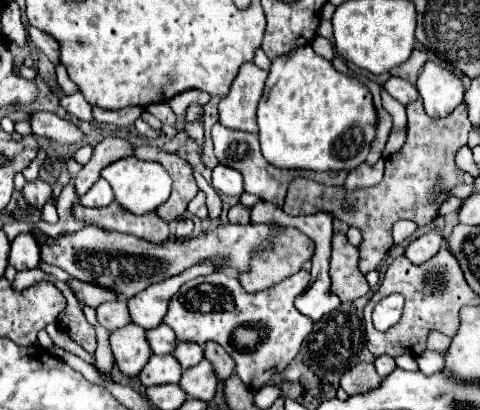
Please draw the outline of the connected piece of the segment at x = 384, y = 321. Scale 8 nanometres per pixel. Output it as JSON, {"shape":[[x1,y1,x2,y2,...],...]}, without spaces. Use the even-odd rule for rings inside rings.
{"shape":[[391,294,379,302,372,313,375,328,381,332,387,331,401,316,403,298,400,294]]}

